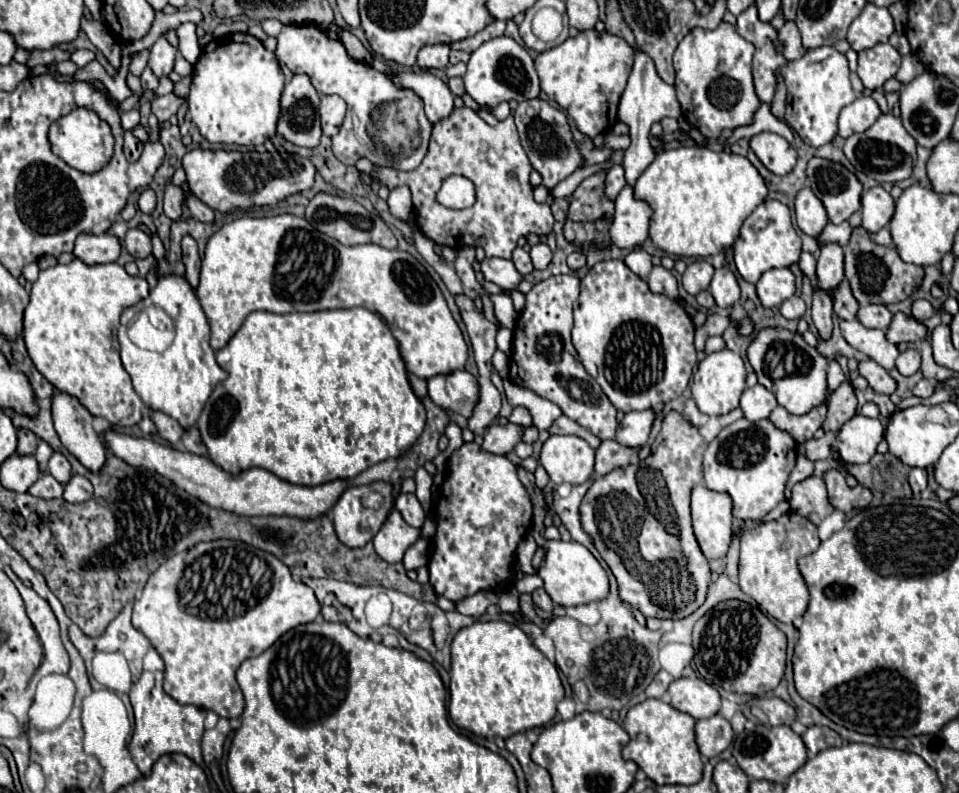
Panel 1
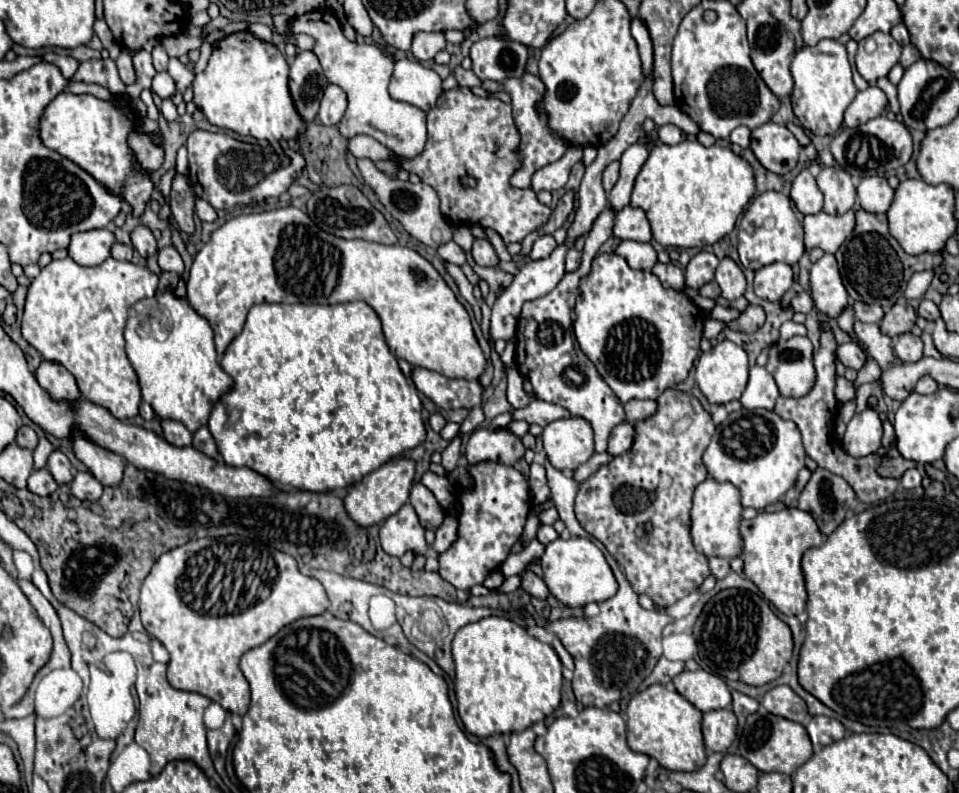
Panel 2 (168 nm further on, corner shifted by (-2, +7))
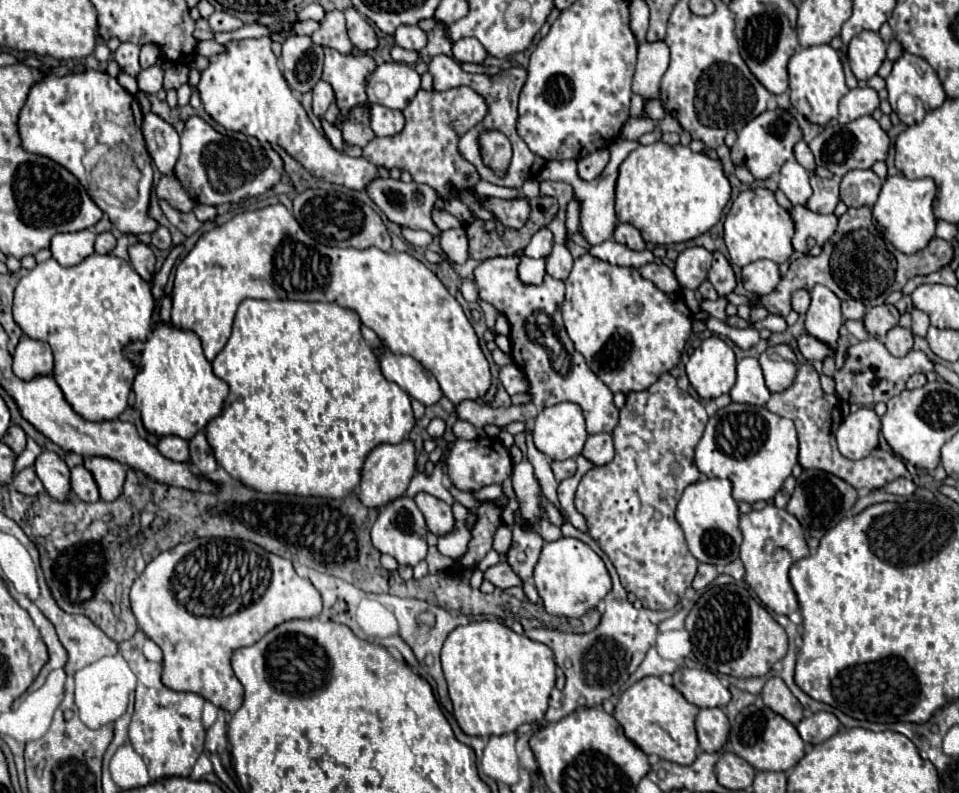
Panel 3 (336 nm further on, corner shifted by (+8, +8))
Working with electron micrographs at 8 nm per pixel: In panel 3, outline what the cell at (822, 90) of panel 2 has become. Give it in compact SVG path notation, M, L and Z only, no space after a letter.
M816 45L816 47L800 49L792 55L792 59L788 63L788 75L790 75L792 105L810 123L824 125L838 117L838 101L840 101L840 97L844 97L848 93L838 51L834 51L830 45Z

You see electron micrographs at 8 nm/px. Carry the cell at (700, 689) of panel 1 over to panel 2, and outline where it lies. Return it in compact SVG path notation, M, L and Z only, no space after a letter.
M684 670L672 682L674 682L676 692L682 694L700 712L720 710L720 708L730 706L730 702L732 702L726 682L710 672Z

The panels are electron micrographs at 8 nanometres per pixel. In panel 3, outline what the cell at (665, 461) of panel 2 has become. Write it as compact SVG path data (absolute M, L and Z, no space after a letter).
M664 373L664 377L644 393L626 395L626 405L620 409L620 421L612 431L616 447L614 459L602 467L590 469L576 491L576 509L586 517L590 537L614 563L624 589L634 593L646 609L662 611L676 607L698 569L698 561L686 547L674 511L682 491L700 479L700 471L694 465L694 447L700 441L706 423L708 413L704 411L704 405L682 391L676 385L676 377Z

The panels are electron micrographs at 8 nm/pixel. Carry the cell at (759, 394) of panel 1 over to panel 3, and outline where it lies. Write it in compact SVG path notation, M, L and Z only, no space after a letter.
M746 357L736 365L736 385L730 389L730 397L734 403L748 403L748 405L766 405L770 399L770 391L764 385L762 369L758 359Z

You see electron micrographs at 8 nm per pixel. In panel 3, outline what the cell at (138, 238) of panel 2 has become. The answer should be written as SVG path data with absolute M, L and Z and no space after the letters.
M136 243L128 249L128 253L130 253L130 263L136 269L136 273L140 277L144 277L144 281L148 281L148 285L152 285L152 277L156 271L156 267L154 267L156 259L154 259L152 249L144 243Z

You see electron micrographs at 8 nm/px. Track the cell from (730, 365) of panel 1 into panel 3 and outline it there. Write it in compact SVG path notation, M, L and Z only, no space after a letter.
M712 335L690 355L686 375L702 399L716 399L736 383L734 351L720 337Z

